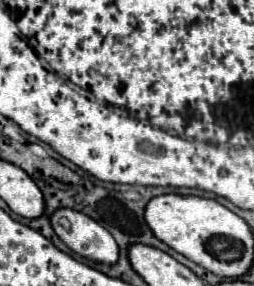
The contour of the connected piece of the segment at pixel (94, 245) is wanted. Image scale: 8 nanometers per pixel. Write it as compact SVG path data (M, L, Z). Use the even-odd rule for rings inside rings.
M59 209L51 215L51 225L59 239L77 255L103 265L115 265L119 261L119 245L111 233L85 213ZM61 219L67 219L67 229L61 225Z

